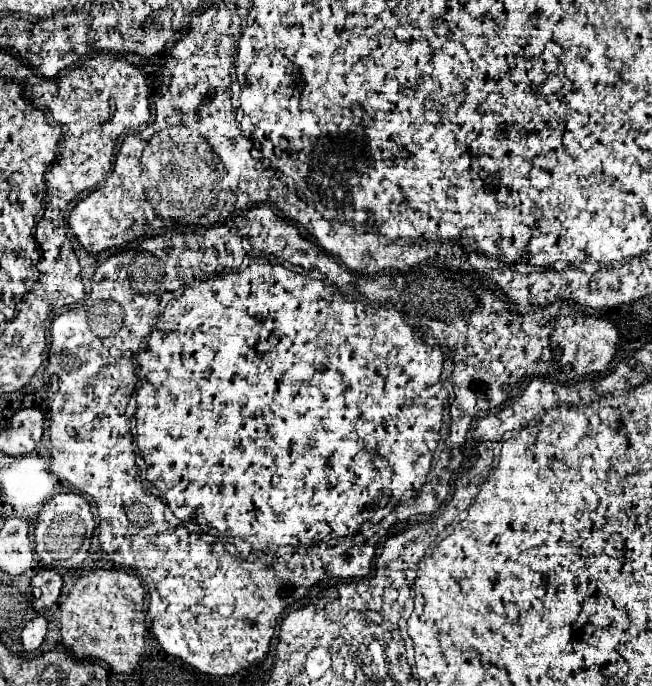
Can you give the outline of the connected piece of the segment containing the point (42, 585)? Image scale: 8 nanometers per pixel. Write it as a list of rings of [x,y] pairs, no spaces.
[[[41,570],[41,572],[37,572],[37,576],[33,578],[31,584],[41,590],[41,596],[35,600],[35,610],[45,610],[57,602],[63,580],[61,580],[59,572],[55,572],[55,570]]]

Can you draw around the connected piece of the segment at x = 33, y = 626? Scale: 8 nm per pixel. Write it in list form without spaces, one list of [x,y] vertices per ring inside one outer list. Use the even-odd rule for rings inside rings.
[[[37,616],[33,620],[29,620],[29,624],[23,628],[21,632],[21,640],[23,640],[23,648],[27,652],[33,652],[37,650],[43,640],[45,640],[45,634],[47,634],[47,620],[43,616]]]

